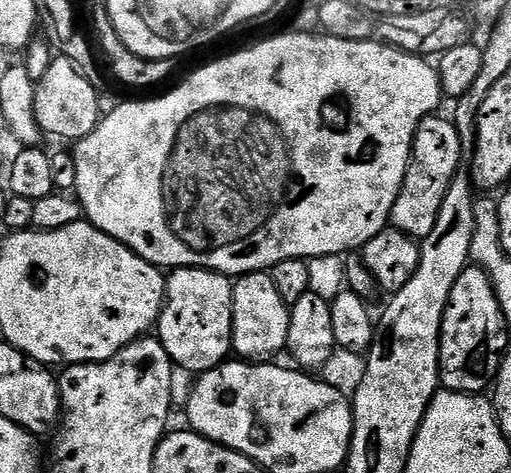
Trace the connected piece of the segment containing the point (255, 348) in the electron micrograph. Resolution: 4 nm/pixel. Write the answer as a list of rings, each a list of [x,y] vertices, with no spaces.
[[[269,271],[249,272],[247,276],[237,277],[233,281],[232,294],[232,348],[239,352],[246,362],[266,362],[278,351],[283,351],[288,342],[288,326],[290,325],[290,308],[280,298],[276,285],[272,283]]]

